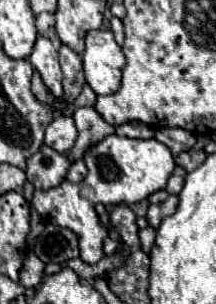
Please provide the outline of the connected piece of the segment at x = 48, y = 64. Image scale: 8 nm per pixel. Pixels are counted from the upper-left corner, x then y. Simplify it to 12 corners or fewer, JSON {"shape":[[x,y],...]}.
{"shape":[[38,36],[30,62],[54,98],[64,98],[58,52]]}

